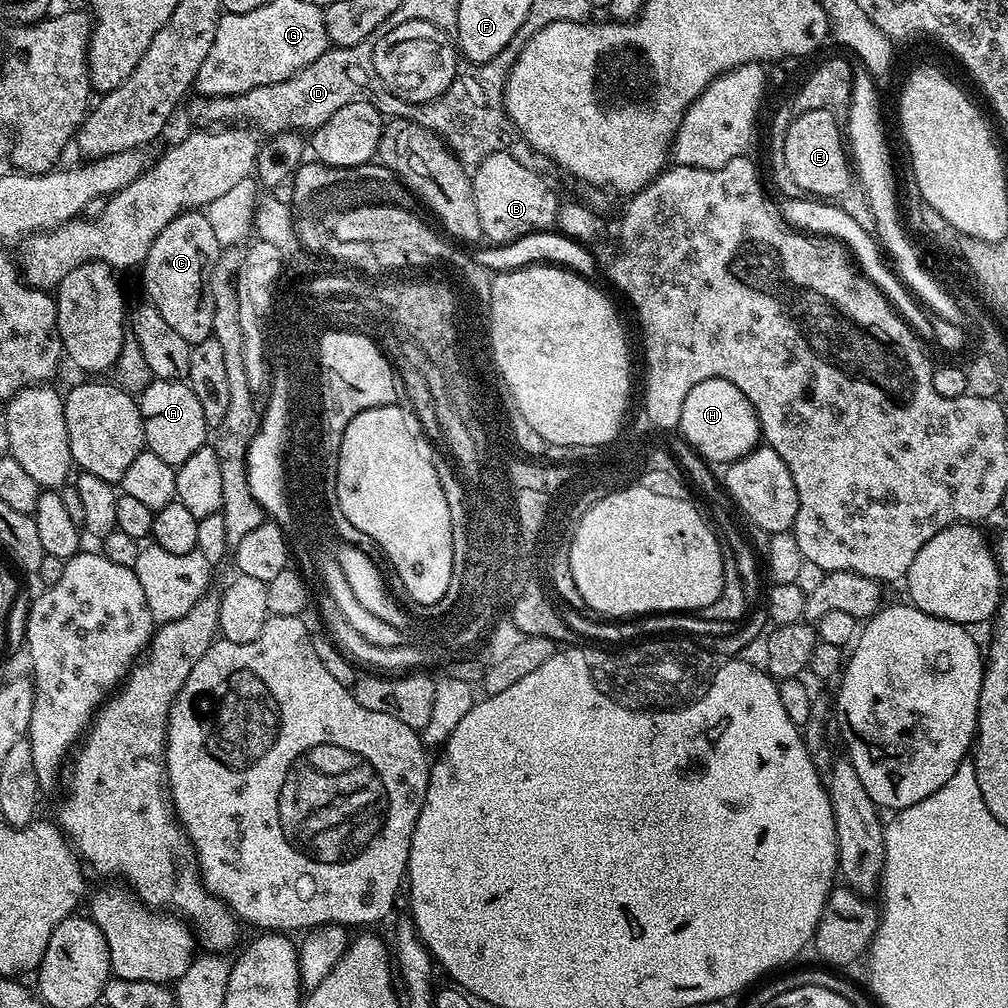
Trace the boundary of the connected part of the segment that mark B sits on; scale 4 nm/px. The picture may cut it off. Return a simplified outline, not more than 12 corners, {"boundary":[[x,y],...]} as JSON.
{"boundary":[[511,151],[471,173],[485,241],[555,225],[558,199]]}

